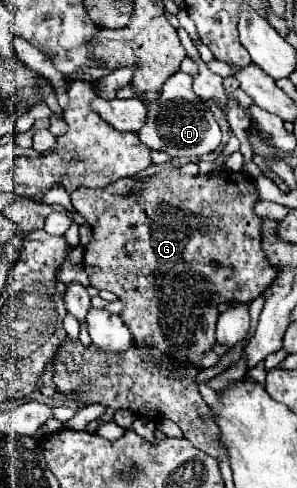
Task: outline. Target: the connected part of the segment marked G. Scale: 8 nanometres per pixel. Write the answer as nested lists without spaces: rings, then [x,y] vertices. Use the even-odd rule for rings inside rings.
[[[178,169],[172,171],[162,171],[150,179],[122,179],[116,183],[110,183],[110,187],[98,187],[98,189],[88,189],[88,187],[78,187],[78,191],[74,191],[70,195],[72,199],[72,207],[86,219],[86,223],[92,229],[92,239],[90,243],[84,247],[84,271],[90,279],[90,285],[94,285],[96,289],[106,289],[116,293],[116,297],[120,301],[124,301],[124,309],[120,313],[124,325],[130,329],[134,341],[138,345],[154,345],[160,351],[166,351],[168,355],[176,357],[178,361],[188,361],[194,363],[198,367],[202,353],[210,351],[216,337],[214,337],[214,327],[216,327],[216,319],[218,319],[218,305],[220,303],[230,303],[230,301],[244,301],[250,303],[256,297],[262,295],[262,291],[276,279],[278,271],[274,271],[274,267],[268,263],[264,249],[262,249],[262,231],[260,231],[260,217],[254,215],[254,205],[258,203],[258,195],[256,195],[256,187],[254,181],[250,181],[248,177],[244,177],[242,173],[232,173],[232,171],[220,171],[220,173],[208,173],[208,175],[180,175]],[[132,187],[136,187],[136,195],[126,197],[124,193],[128,193]]]

